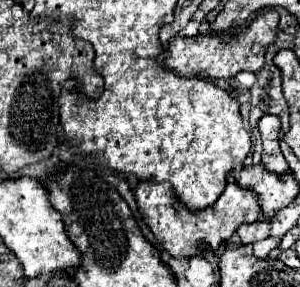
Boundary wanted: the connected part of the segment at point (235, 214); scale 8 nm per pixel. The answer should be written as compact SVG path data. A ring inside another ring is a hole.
M141 182L135 190L135 198L139 204L139 212L143 222L151 228L155 240L175 258L191 258L201 256L209 258L209 252L215 254L245 222L255 222L261 216L261 204L259 196L253 190L243 190L235 182L229 182L219 196L219 200L201 212L189 212L181 202L177 202L173 190L167 186L167 182Z

